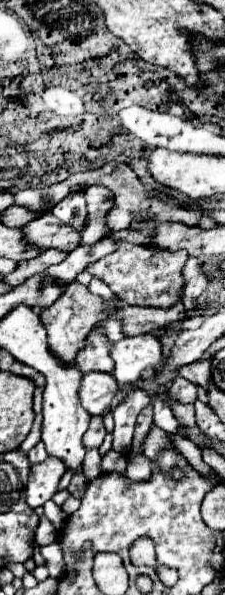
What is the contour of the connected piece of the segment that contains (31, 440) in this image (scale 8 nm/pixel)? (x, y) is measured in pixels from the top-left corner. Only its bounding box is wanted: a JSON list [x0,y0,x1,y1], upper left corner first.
[18,414,42,454]

